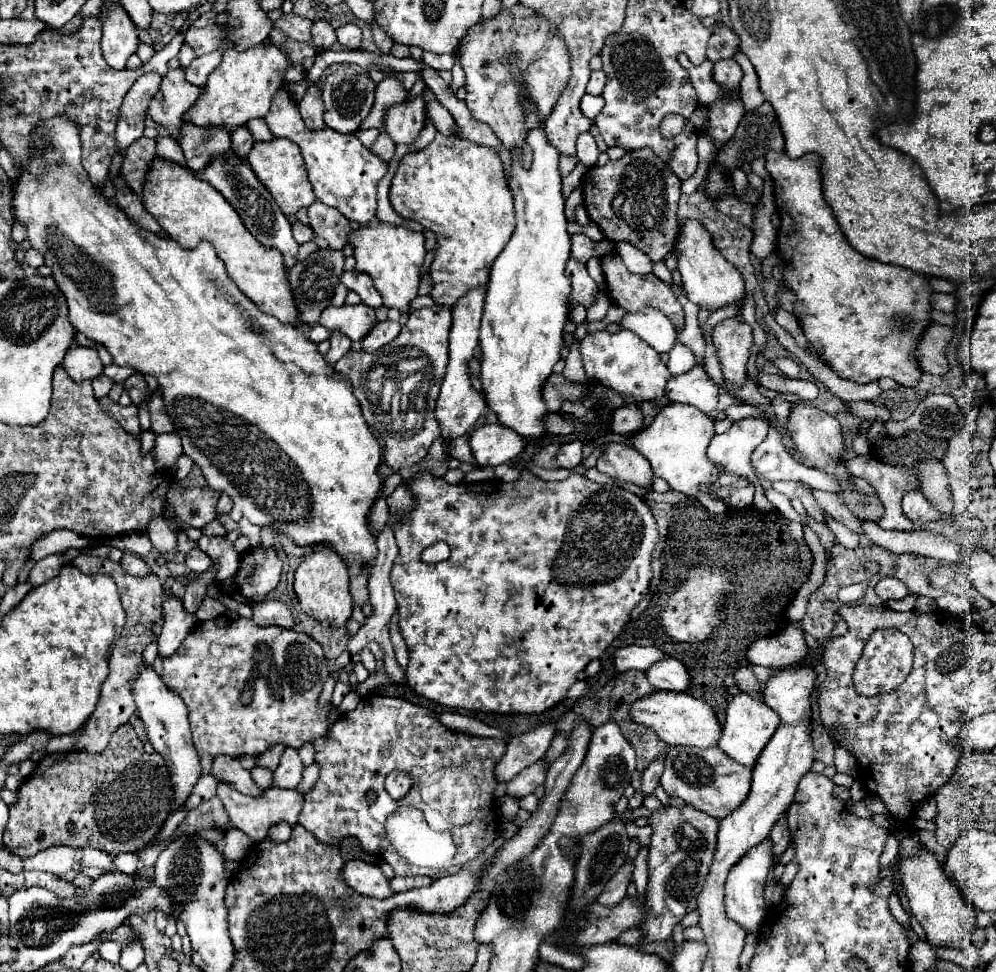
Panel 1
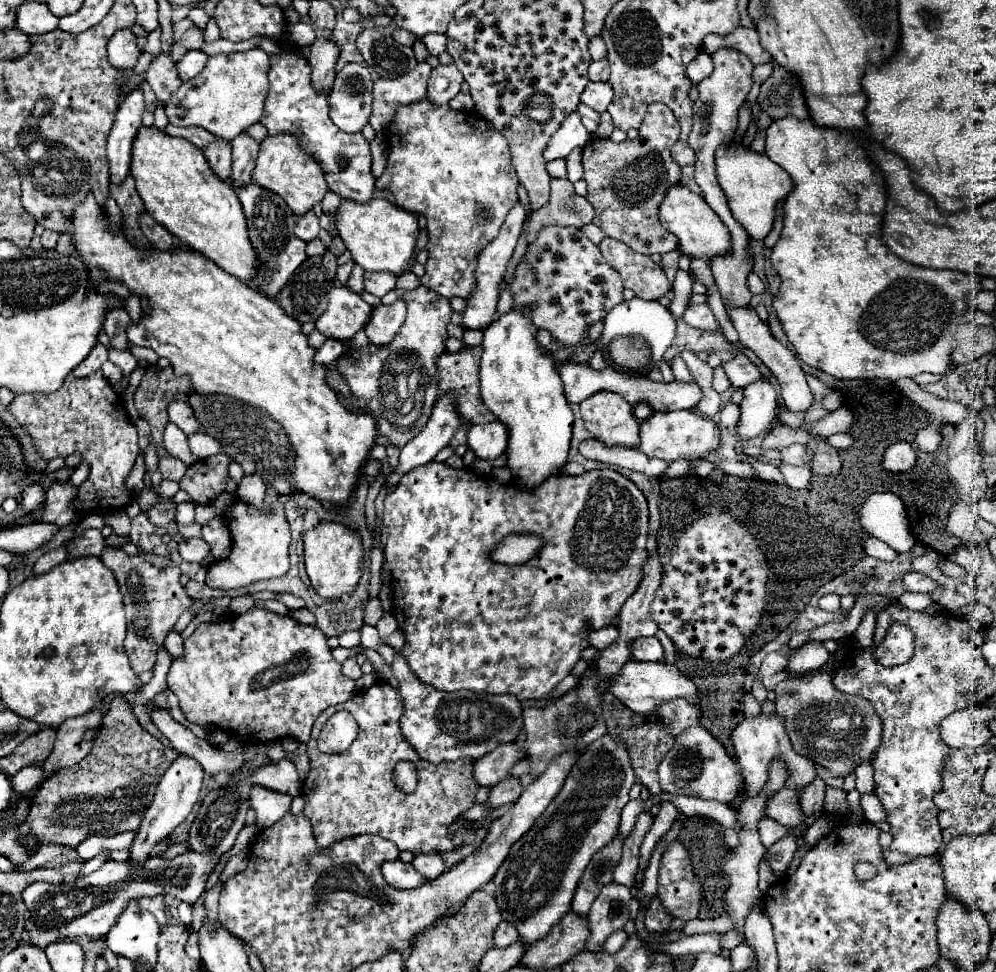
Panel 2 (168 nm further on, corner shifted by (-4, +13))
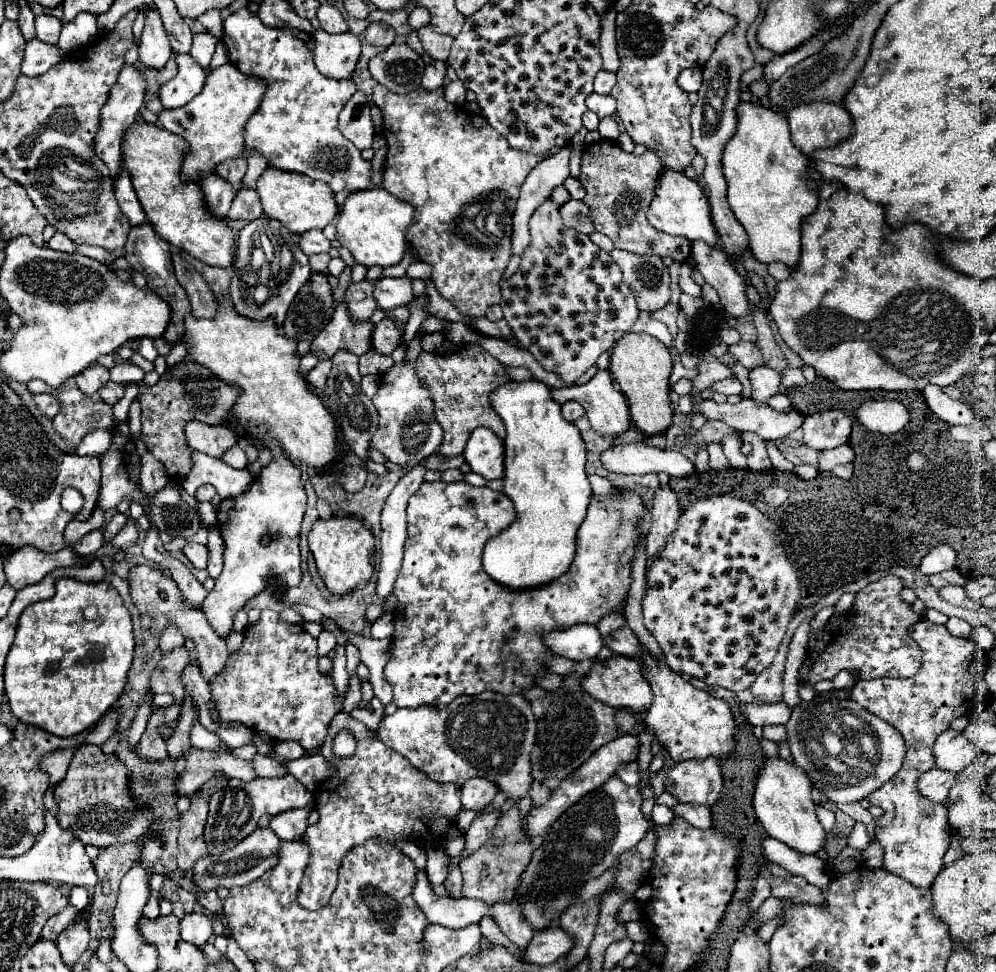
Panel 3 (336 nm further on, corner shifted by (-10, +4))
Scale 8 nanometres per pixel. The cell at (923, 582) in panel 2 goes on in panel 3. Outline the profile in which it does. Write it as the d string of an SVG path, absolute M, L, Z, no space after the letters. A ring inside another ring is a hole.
M946 585L946 587L942 587L938 593L940 593L940 597L942 597L944 601L948 601L948 603L952 603L952 605L960 605L960 607L974 607L974 605L970 605L970 603L974 603L974 601L970 601L970 599L966 597L964 587Z

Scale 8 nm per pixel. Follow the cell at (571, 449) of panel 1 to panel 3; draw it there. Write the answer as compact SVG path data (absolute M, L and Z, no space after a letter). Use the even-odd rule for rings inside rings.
M612 445L600 453L600 461L604 469L612 473L666 473L670 477L688 477L694 473L692 461L680 451L668 451L650 445Z

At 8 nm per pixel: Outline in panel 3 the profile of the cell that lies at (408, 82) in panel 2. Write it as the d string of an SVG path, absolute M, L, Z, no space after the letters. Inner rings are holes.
M434 61L432 65L426 67L420 87L422 87L424 91L440 89L440 87L444 85L444 77L446 77L446 63L442 63L442 61Z

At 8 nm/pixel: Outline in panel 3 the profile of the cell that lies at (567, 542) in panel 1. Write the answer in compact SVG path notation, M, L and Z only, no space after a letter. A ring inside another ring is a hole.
M424 481L414 497L410 497L404 561L394 583L394 595L398 597L398 609L394 611L396 629L392 635L394 653L384 669L398 707L446 707L460 695L478 695L484 691L514 695L536 687L536 675L550 671L544 659L554 657L544 645L548 633L570 629L578 623L596 625L606 613L618 611L626 601L632 585L632 561L642 537L640 521L644 517L644 501L638 493L616 487L610 495L592 495L586 517L578 527L576 557L570 569L558 579L532 589L506 589L482 569L484 545L508 529L514 517L516 511L510 497L490 487L472 487L466 481Z

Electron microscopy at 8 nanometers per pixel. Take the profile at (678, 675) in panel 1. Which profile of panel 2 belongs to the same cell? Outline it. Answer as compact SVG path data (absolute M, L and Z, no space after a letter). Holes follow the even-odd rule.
M636 638L632 640L632 658L634 660L642 660L642 662L664 662L664 650L662 644L658 642L658 638Z

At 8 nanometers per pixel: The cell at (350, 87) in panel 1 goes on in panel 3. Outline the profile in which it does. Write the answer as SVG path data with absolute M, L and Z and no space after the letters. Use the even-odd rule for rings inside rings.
M356 91L338 117L342 135L350 139L360 151L372 147L372 139L374 139L374 123L370 117L370 107L372 105L368 97L362 91Z

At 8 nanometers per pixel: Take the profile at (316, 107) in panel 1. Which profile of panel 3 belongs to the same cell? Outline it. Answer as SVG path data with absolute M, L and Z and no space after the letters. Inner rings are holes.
M318 29L314 33L314 43L314 63L322 75L332 79L352 77L352 71L360 57L360 39L356 35L330 35Z

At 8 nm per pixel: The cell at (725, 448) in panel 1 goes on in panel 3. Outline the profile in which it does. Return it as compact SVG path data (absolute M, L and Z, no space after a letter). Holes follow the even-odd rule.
M762 365L750 371L750 383L752 383L752 401L754 403L768 403L780 387L780 375L772 371L770 367Z

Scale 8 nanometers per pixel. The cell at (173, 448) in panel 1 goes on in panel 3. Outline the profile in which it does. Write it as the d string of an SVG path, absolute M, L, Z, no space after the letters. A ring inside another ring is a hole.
M190 451L192 469L184 479L184 491L194 495L196 489L204 483L212 483L220 495L220 499L230 499L246 493L250 489L254 477L248 469L234 469L220 459L208 457L200 451Z

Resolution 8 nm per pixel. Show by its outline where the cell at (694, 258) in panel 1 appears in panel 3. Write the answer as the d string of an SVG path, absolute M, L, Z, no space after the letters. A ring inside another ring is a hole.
M666 169L662 173L662 181L656 189L654 201L650 205L650 213L648 213L648 221L650 225L654 225L658 231L664 231L668 235L684 235L688 241L704 241L706 245L714 247L718 241L712 217L710 217L710 205L706 199L704 189L688 179L684 173L674 173L670 169Z

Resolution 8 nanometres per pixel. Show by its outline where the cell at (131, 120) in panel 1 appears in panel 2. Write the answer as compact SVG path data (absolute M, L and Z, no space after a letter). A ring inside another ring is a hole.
M132 90L122 102L116 112L114 126L108 136L108 166L110 166L110 182L122 184L130 170L130 154L136 130L142 126L144 114L144 100L142 90Z

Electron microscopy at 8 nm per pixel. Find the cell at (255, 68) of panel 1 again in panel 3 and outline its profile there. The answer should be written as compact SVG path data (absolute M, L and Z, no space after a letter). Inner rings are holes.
M226 63L218 69L212 69L206 77L202 93L194 97L194 101L186 103L182 109L164 109L158 115L158 123L184 137L190 145L190 153L184 161L184 179L202 179L206 173L214 169L216 163L226 159L234 159L244 151L244 125L258 111L262 97L266 93L266 81L260 77L250 77L240 73L240 69L232 63Z

